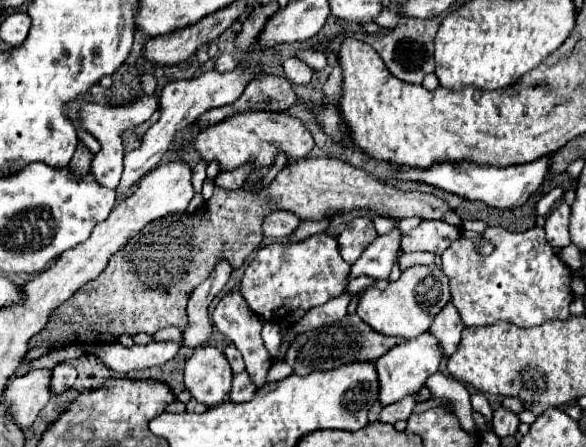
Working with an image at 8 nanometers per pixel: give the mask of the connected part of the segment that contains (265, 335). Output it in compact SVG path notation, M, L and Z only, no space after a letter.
M264 322L261 336L270 356L284 360L285 356L282 356L279 350L282 335L277 324L274 322Z

